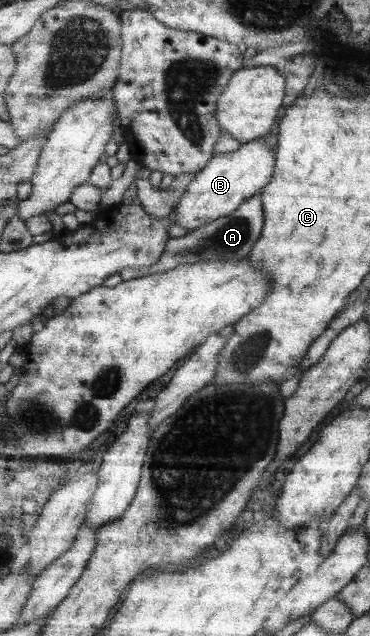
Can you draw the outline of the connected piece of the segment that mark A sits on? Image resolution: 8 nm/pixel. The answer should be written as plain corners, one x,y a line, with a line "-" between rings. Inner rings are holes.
260,196
248,198
243,201
237,210
228,214
226,217
219,217
213,222
208,222
206,225
194,228
183,237
173,237
168,240
167,248
163,256
157,264
148,266
147,268
127,268
122,270
124,281
130,281
142,276
150,274
159,274
166,270
171,270
175,266
188,265
191,263
200,262
215,262
245,259
247,254
253,248
257,238
260,237
260,232
264,223
264,212

